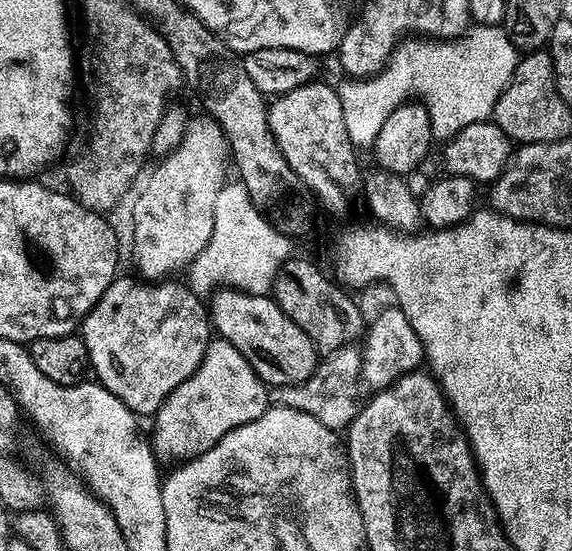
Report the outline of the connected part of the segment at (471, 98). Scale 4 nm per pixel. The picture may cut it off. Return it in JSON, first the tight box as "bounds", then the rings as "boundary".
{"bounds":[338,26,518,150],"boundary":[[[472,26],[447,42],[432,43],[436,44],[419,44],[416,40],[410,41],[409,44],[397,43],[387,64],[375,76],[344,78],[344,81],[338,84],[346,134],[350,134],[350,142],[357,150],[367,149],[372,145],[376,141],[378,130],[382,130],[382,122],[386,122],[386,118],[390,118],[390,114],[394,114],[398,106],[409,102],[424,105],[430,116],[433,137],[440,142],[447,142],[454,134],[458,134],[458,130],[491,117],[502,90],[514,74],[518,59],[518,49],[512,45],[503,27]]]}

